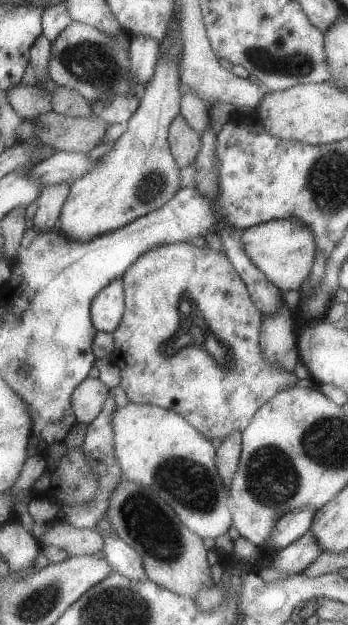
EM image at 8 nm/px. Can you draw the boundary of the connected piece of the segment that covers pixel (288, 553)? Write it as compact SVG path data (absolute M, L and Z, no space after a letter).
M308 532L286 548L276 551L270 560L270 566L264 566L258 574L267 583L289 579L308 568L322 551L323 548L318 544L315 536Z

